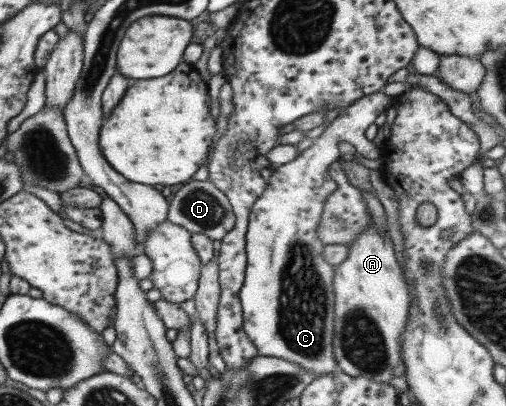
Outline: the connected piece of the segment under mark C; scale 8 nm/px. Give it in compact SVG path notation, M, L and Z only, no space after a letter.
M379 91L355 100L341 109L339 117L329 123L325 131L302 151L297 160L277 166L269 179L269 186L250 210L246 231L246 272L239 300L242 306L243 331L257 348L257 356L281 357L293 361L299 367L315 373L316 377L333 373L339 369L333 354L333 327L335 319L335 291L333 273L335 268L323 256L326 246L318 237L318 226L326 199L337 189L336 181L328 173L328 167L340 160L339 140L354 145L365 159L383 158L385 151L378 148L365 136L365 130L386 111L389 105L396 105L396 96L387 96Z

